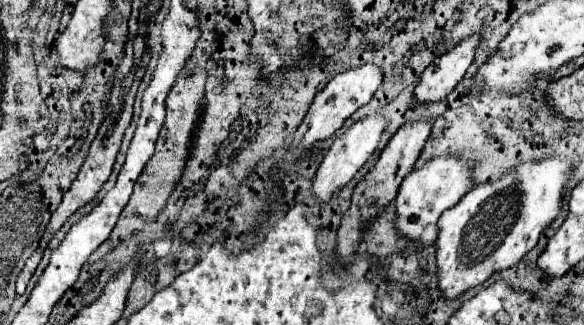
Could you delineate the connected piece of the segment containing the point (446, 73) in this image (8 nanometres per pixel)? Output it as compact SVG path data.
M475 32L463 38L457 46L437 56L421 74L421 82L415 88L417 102L443 100L465 76L467 68L475 60L475 50L481 46L483 32Z

